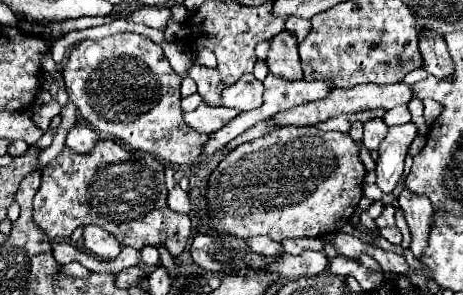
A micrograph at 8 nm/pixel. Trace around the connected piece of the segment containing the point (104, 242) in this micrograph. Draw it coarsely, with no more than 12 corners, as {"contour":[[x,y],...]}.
{"contour":[[87,225],[85,249],[111,261],[121,245],[109,231]]}

